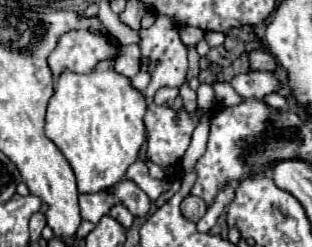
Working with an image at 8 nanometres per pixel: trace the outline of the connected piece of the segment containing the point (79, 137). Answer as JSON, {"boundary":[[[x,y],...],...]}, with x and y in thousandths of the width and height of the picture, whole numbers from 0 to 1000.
{"boundary":[[[369,235],[330,243],[330,251],[317,251],[285,300],[247,300],[247,291],[228,291],[228,283],[202,283],[202,291],[189,300],[189,316],[183,316],[176,372],[170,372],[170,389],[163,389],[157,421],[151,421],[144,551],[151,551],[157,567],[176,575],[176,591],[202,615],[202,632],[208,632],[215,656],[228,664],[228,680],[234,680],[234,696],[240,696],[240,721],[247,721],[247,761],[253,761],[253,777],[324,777],[330,761],[369,753],[375,737],[388,737],[394,713],[401,713],[401,696],[407,696],[407,680],[413,680],[413,664],[426,664],[426,656],[439,648],[446,599],[452,599],[452,583],[465,575],[465,502],[458,502],[458,470],[465,470],[465,445],[471,445],[471,405],[465,405],[465,389],[458,389],[452,364],[439,364],[439,356],[420,348],[420,316],[407,316],[407,308],[369,291],[362,259],[369,259]]]}

